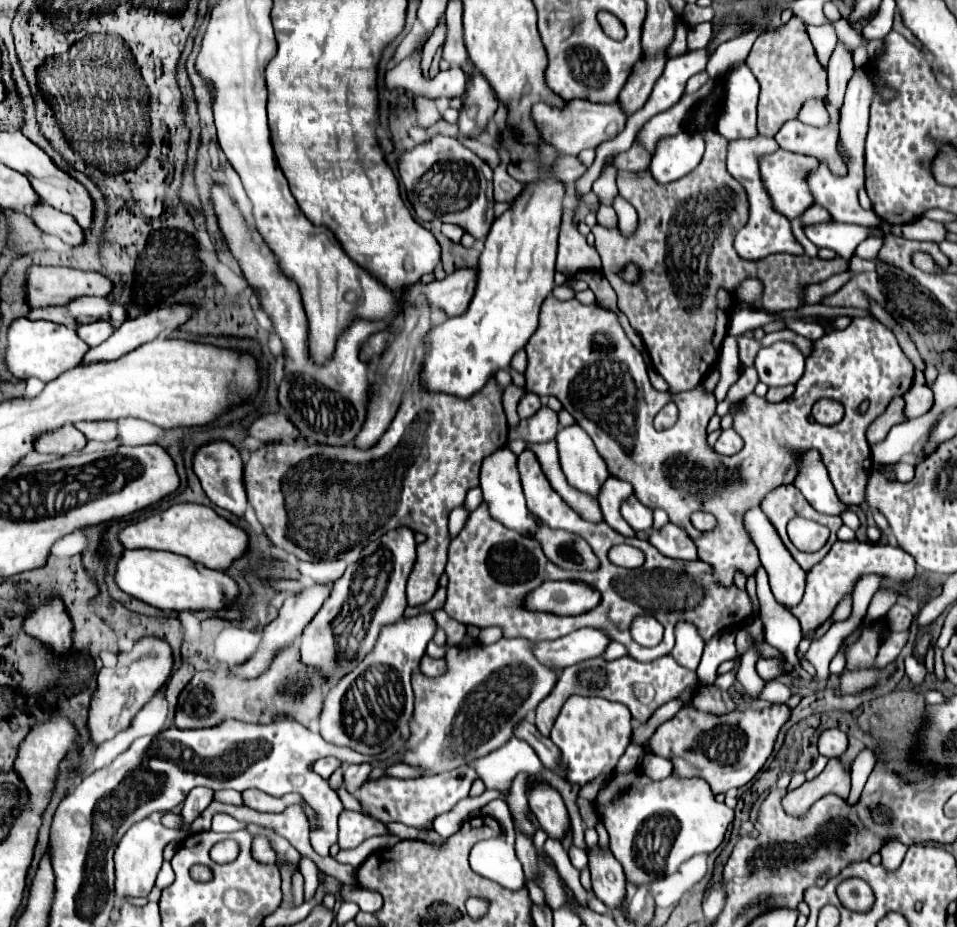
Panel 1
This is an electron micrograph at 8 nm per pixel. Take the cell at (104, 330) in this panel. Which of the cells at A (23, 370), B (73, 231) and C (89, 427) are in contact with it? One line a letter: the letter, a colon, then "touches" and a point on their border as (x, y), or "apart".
A: touches (81, 338)
B: apart
C: apart

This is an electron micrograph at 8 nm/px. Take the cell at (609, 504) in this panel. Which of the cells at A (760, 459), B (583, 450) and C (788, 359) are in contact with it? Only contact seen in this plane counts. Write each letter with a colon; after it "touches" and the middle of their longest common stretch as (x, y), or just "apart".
A: touches (625, 480)
B: touches (601, 487)
C: apart

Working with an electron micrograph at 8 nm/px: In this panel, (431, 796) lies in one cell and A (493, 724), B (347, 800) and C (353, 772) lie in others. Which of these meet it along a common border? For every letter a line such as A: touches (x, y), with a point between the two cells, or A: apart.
A: touches (445, 771)
B: touches (360, 804)
C: touches (359, 786)

